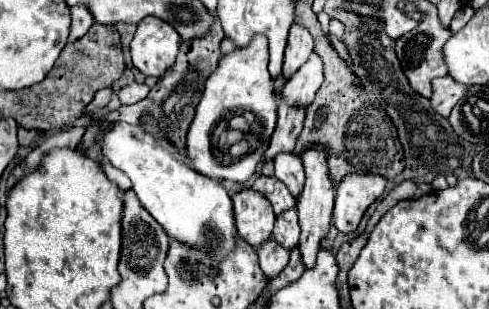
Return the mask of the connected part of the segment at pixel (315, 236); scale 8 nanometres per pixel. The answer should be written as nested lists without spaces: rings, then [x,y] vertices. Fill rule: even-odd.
[[[307,150],[303,154],[303,166],[307,174],[305,188],[301,196],[297,198],[297,212],[299,212],[299,224],[301,224],[301,238],[299,238],[299,252],[305,268],[315,266],[315,258],[321,246],[321,240],[329,234],[331,228],[331,212],[333,212],[333,198],[335,198],[335,184],[331,184],[331,178],[327,174],[327,158],[325,152],[321,150]]]

